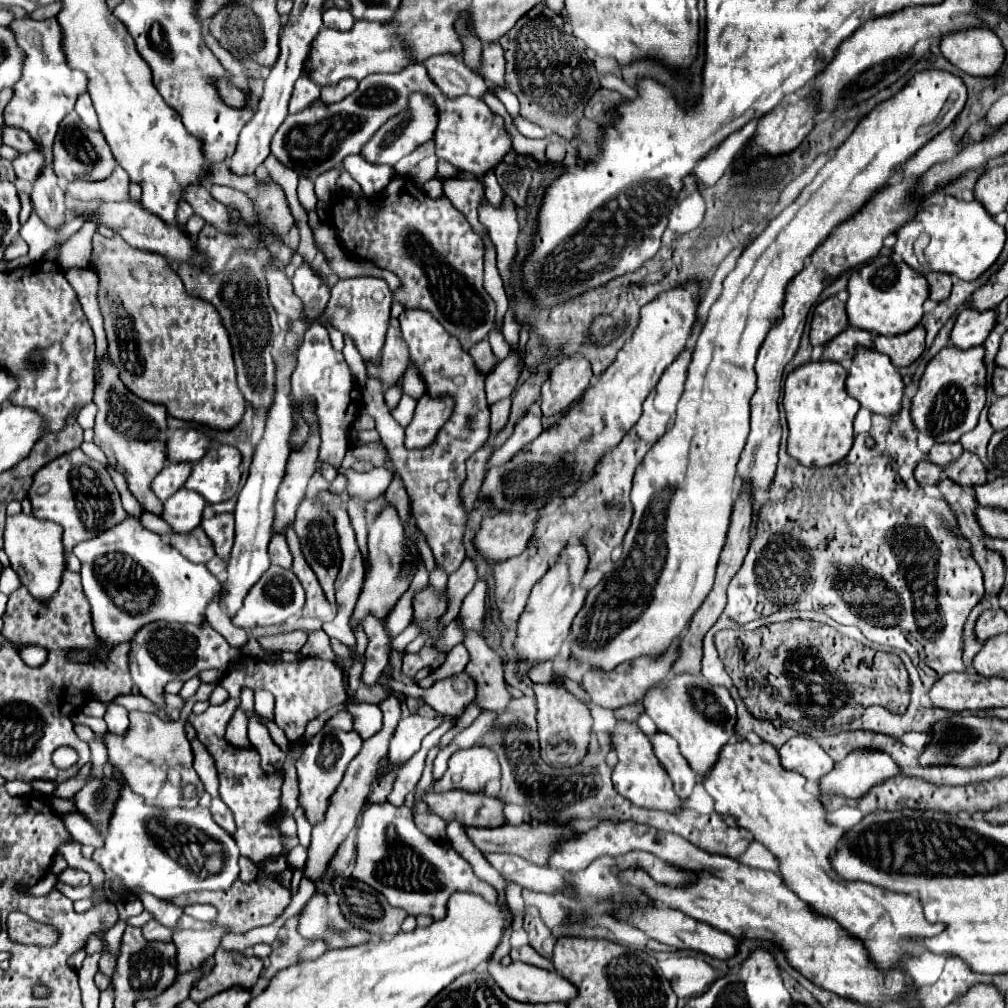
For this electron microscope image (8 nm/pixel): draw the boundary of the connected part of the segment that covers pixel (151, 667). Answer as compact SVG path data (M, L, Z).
M154 622L138 630L138 634L132 640L130 650L130 674L134 684L140 688L140 694L154 702L156 716L162 722L170 722L170 714L166 710L164 702L164 686L178 678L176 670L210 670L210 668L222 668L228 670L236 660L240 658L240 650L234 650L228 646L228 642L212 628L204 626L198 628L194 624L176 624L176 622Z

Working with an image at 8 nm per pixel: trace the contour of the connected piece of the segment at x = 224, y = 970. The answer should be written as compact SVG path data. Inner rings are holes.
M218 950L214 954L214 968L206 976L202 976L190 990L190 998L194 1002L202 1002L222 990L232 986L242 986L246 990L254 990L254 984L262 972L262 960L256 956L246 956L242 952Z

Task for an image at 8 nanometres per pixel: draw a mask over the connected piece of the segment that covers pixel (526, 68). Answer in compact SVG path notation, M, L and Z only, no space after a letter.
M544 4L534 6L526 16L522 16L514 24L514 28L500 38L500 44L504 48L504 58L506 58L506 86L518 96L522 118L566 140L576 140L578 122L580 118L584 118L586 106L602 88L600 74L596 72L594 62L590 62L588 58L588 46L582 40L576 40L576 36L572 36L572 28L568 28L562 14L550 10Z

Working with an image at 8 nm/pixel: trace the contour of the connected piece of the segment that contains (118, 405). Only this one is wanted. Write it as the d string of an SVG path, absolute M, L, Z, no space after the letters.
M108 352L96 362L94 378L96 378L94 404L98 406L96 426L94 426L94 444L106 454L108 462L126 476L128 488L134 494L134 498L150 512L160 514L162 502L152 494L150 482L166 466L164 446L168 438L166 434L168 412L164 406L140 400L134 392L130 392L120 380L120 370L116 368L116 364L112 364Z

